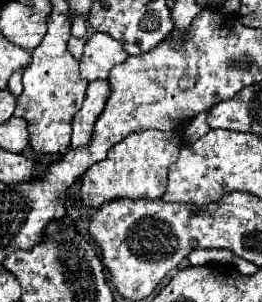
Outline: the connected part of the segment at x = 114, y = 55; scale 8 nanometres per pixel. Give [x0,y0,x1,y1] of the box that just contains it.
[80,32,128,80]

